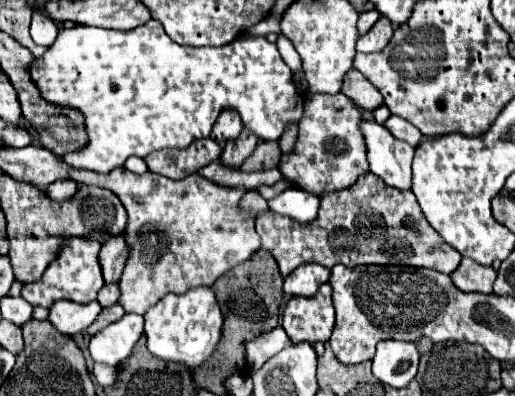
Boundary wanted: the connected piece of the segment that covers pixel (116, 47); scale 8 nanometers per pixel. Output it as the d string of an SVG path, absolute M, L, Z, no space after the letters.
M155 19L147 21L145 25L131 29L131 31L115 31L115 29L101 29L101 27L89 27L89 25L75 25L71 29L61 29L55 43L39 57L35 59L35 63L29 67L31 69L31 77L37 83L41 95L45 101L51 101L55 105L65 105L65 107L75 107L85 115L85 127L89 133L89 145L83 151L77 153L67 153L63 157L63 161L67 165L71 165L73 169L85 169L85 171L95 171L101 175L111 173L117 167L123 167L123 163L127 161L127 157L137 155L137 157L147 157L151 151L157 149L187 149L193 141L209 137L211 127L215 123L215 119L221 115L223 109L235 109L243 121L243 127L249 129L251 133L255 133L259 139L263 141L279 141L281 133L289 127L289 125L297 125L303 117L303 103L305 97L297 91L297 85L293 81L293 73L291 69L283 63L275 43L269 43L265 37L237 37L235 41L231 41L231 45L221 45L221 47L185 47L179 45L175 41L171 41L171 37L167 37L163 25Z

